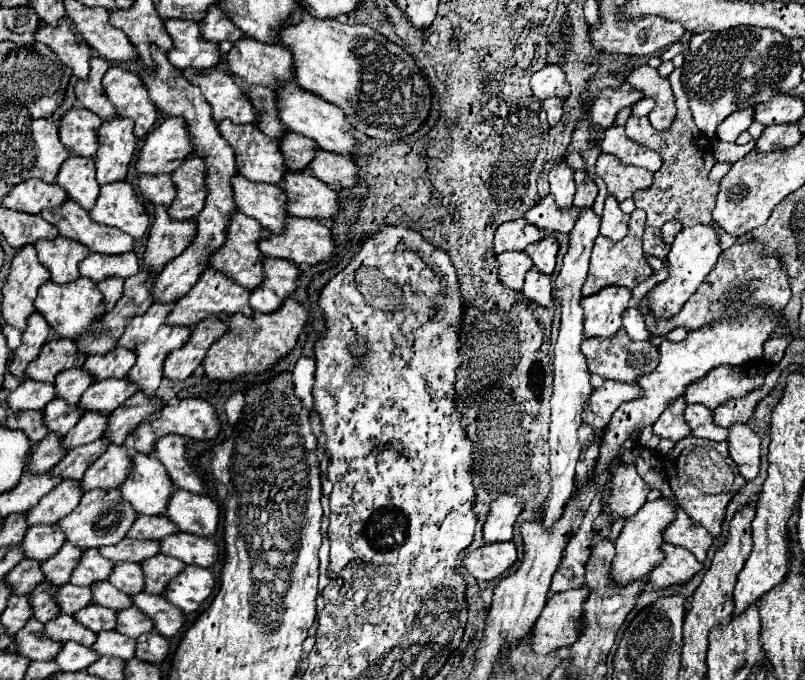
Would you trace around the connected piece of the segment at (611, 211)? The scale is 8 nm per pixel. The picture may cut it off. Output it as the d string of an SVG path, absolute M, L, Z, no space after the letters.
M613 196L605 198L605 212L603 212L603 220L601 220L601 234L611 238L613 242L621 240L623 236L627 236L629 228L629 216L621 212L619 202Z

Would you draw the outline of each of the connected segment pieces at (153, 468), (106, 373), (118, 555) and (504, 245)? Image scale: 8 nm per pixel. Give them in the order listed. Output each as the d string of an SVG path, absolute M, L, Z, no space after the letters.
M133 456L133 472L129 474L129 480L121 484L121 494L139 514L165 516L173 490L175 484L155 456Z
M115 346L113 350L109 350L107 354L99 356L87 356L85 360L85 370L93 372L93 376L97 376L97 380L103 378L119 378L119 376L127 376L129 370L135 366L135 352L127 350L123 346Z
M125 538L117 546L99 548L99 552L101 552L101 556L105 556L113 562L143 562L161 552L161 542Z
M523 220L505 222L497 228L495 234L495 252L509 252L509 250L525 250L529 244L535 244L547 236L545 230L529 224Z

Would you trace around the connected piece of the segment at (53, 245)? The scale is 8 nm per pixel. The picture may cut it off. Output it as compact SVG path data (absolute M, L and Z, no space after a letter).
M59 236L57 240L39 240L35 244L41 264L51 272L51 280L57 284L69 284L79 278L79 262L85 260L91 252L69 238Z

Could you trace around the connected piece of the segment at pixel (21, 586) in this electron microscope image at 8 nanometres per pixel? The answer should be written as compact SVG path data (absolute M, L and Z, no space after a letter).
M25 558L21 564L17 564L17 568L13 568L13 572L9 572L9 576L5 578L9 580L9 584L13 584L13 594L25 592L33 592L33 588L37 584L41 584L45 580L43 572L41 572L41 562L33 560L33 558Z

